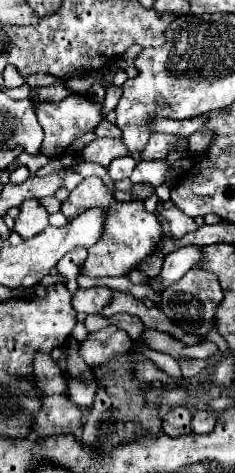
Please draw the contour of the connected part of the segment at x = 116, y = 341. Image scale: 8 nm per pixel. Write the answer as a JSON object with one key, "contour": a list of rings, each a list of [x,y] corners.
{"contour":[[[102,328],[98,332],[88,334],[88,338],[80,344],[80,356],[88,366],[98,366],[118,354],[130,352],[134,346],[132,338],[120,328]]]}

